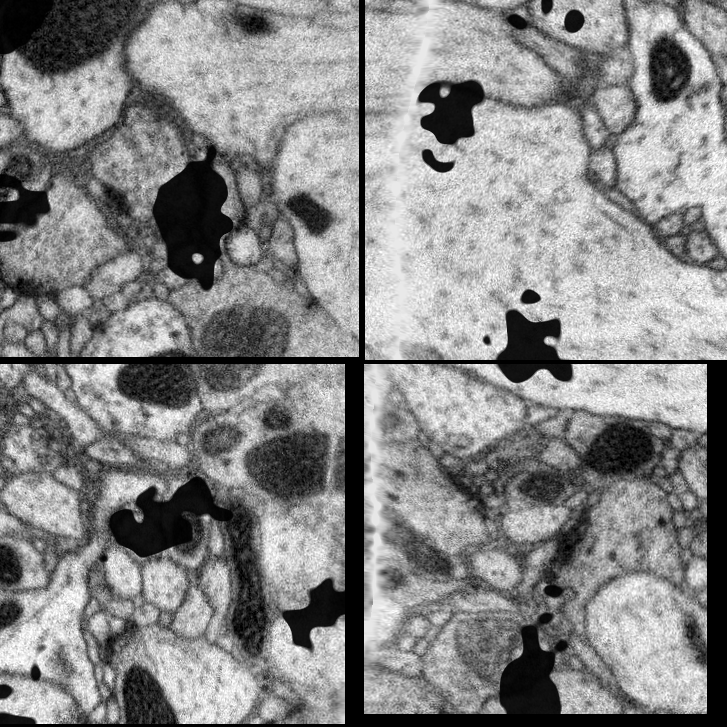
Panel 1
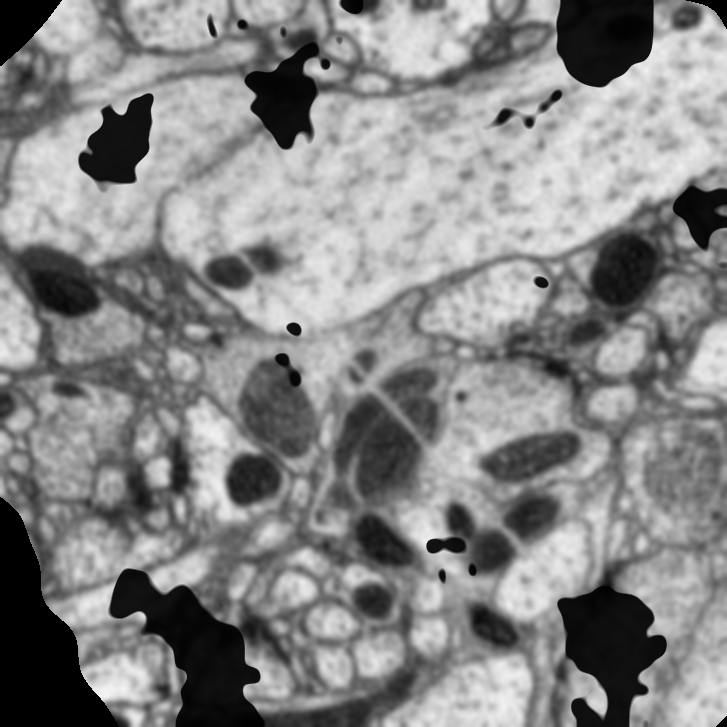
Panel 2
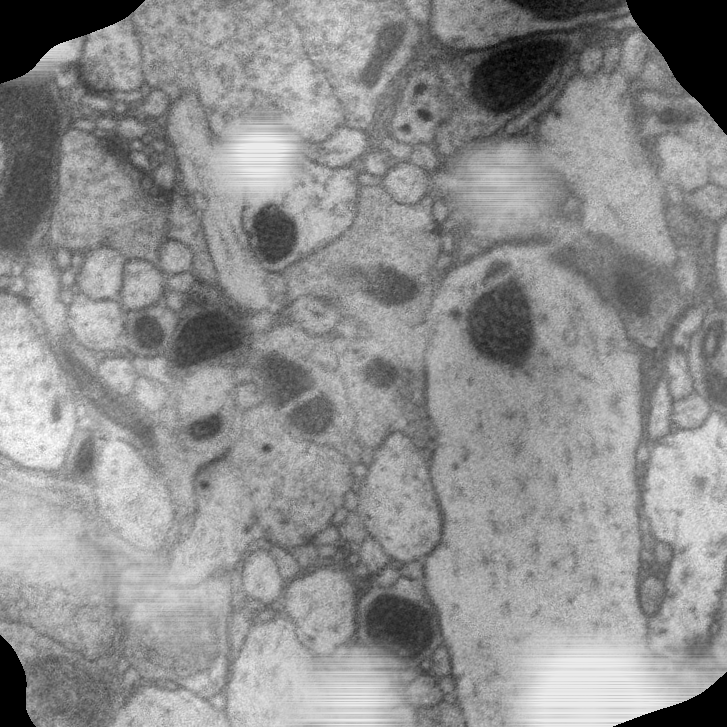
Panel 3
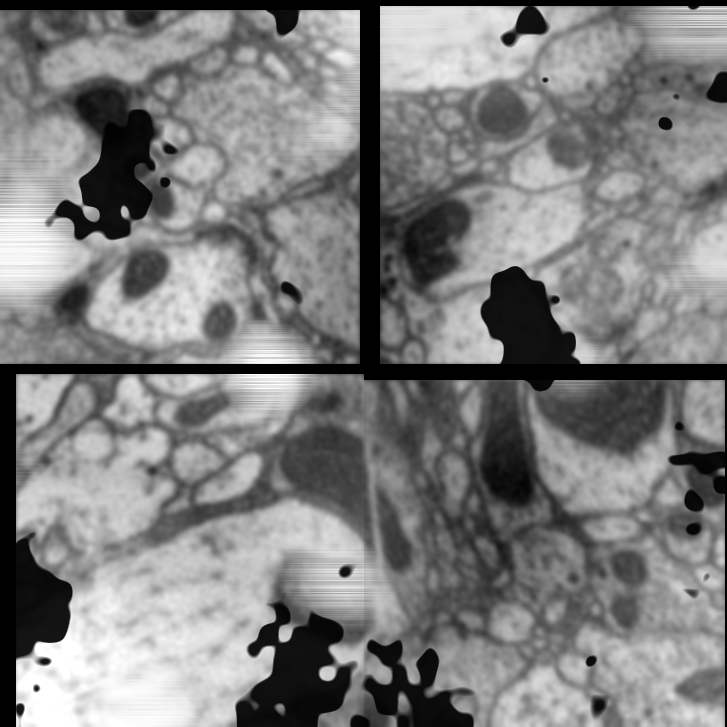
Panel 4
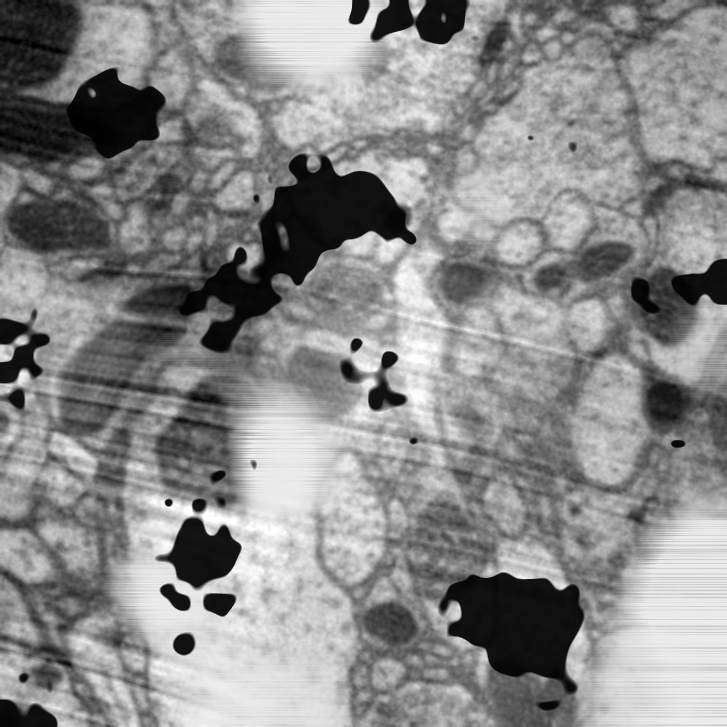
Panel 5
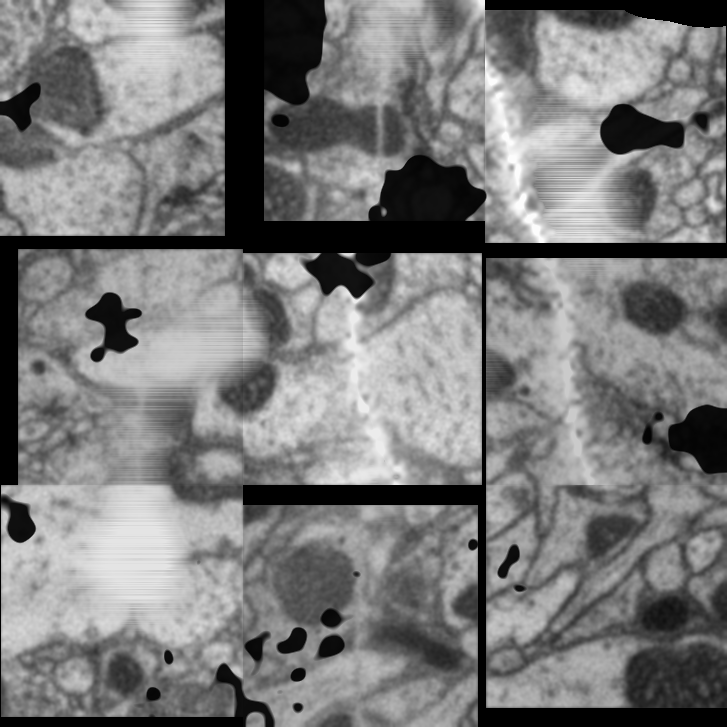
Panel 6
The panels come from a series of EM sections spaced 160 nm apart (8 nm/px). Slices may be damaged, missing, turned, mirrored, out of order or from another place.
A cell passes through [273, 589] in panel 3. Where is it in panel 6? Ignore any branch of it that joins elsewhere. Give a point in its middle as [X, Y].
[48, 275]

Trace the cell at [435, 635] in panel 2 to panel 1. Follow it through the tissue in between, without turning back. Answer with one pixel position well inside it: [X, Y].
[193, 616]

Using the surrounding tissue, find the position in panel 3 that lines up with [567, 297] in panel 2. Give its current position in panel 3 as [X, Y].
[378, 575]

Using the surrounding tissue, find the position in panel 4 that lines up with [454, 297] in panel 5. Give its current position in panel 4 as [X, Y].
[83, 92]

